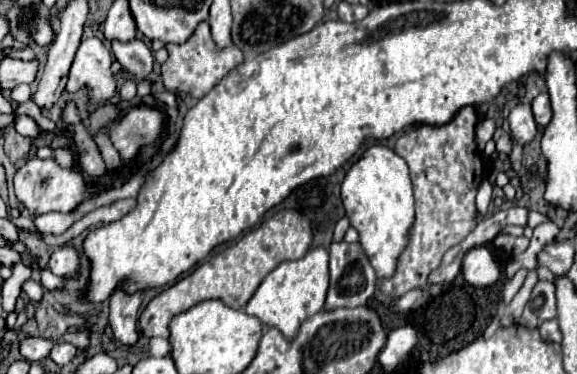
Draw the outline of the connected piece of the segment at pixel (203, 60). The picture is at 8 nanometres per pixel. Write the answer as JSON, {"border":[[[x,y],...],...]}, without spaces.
{"border":[[[201,23],[187,43],[167,45],[167,51],[169,51],[169,59],[161,67],[161,77],[165,87],[171,91],[189,93],[195,99],[201,99],[203,95],[207,95],[231,69],[243,63],[243,53],[237,47],[227,47],[227,49],[215,47],[207,23]]]}

